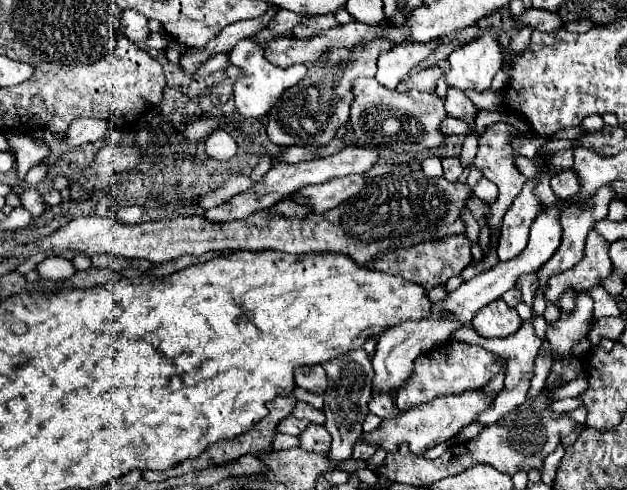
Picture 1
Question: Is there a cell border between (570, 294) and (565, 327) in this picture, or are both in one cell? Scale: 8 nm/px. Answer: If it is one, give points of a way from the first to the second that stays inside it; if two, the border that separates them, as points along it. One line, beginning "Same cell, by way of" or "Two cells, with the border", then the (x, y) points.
Two cells, with the border (561, 312), (568, 313), (575, 309), (575, 299), (578, 297), (580, 290)

